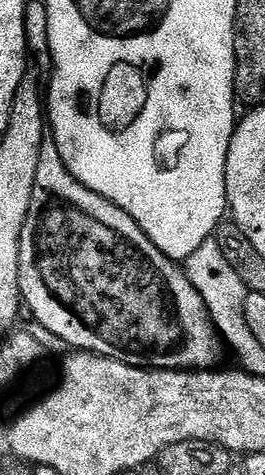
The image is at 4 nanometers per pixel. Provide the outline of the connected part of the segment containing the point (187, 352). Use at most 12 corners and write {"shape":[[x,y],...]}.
{"shape":[[41,146],[34,196],[83,214],[24,254],[36,321],[131,367],[209,371],[222,336],[178,262]]}

